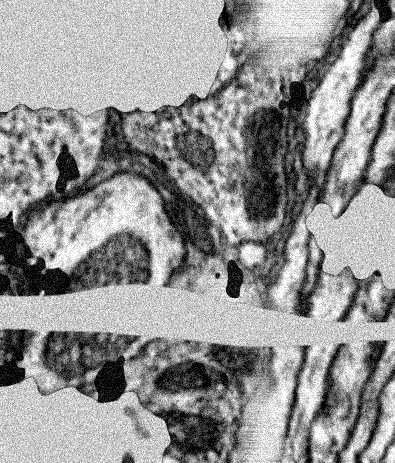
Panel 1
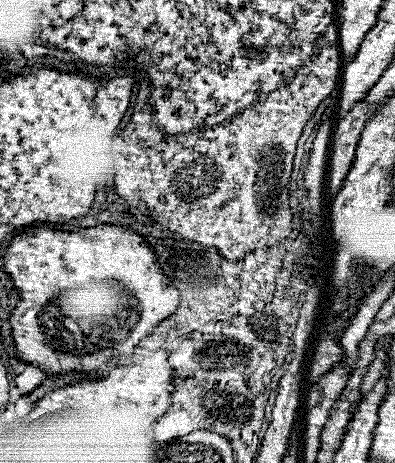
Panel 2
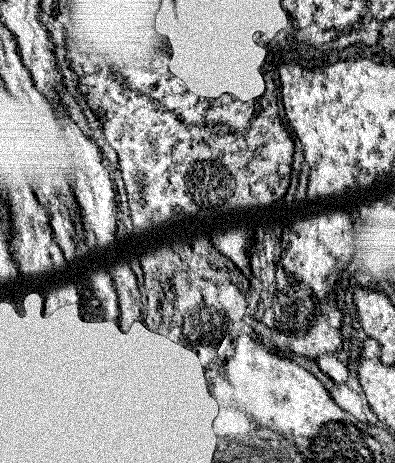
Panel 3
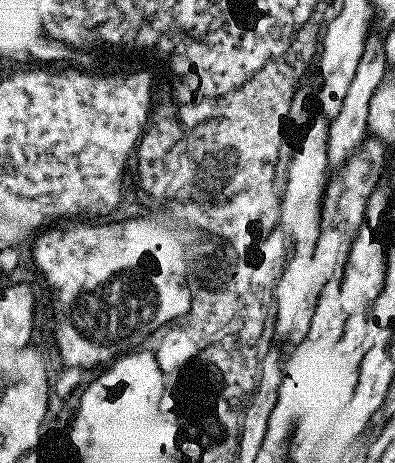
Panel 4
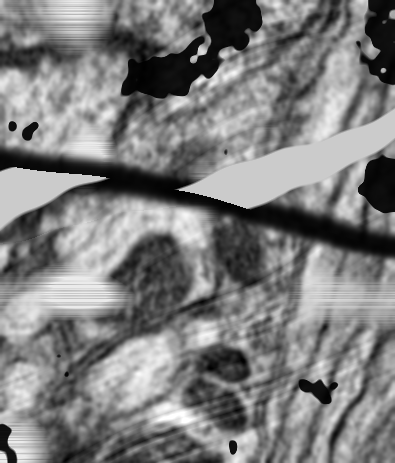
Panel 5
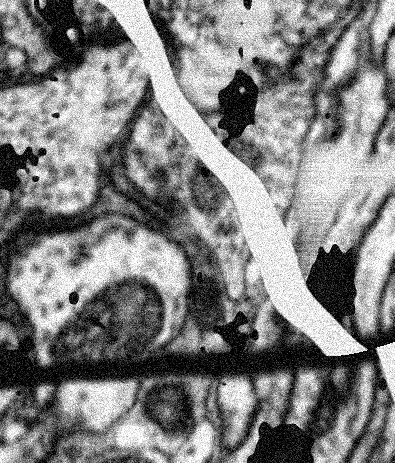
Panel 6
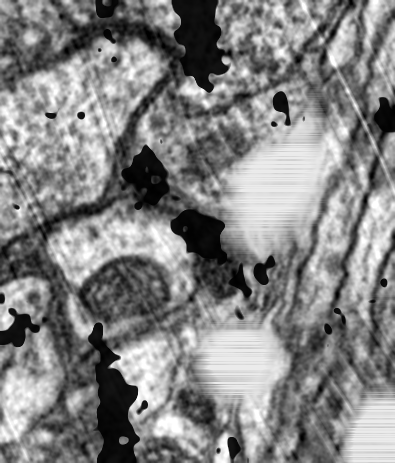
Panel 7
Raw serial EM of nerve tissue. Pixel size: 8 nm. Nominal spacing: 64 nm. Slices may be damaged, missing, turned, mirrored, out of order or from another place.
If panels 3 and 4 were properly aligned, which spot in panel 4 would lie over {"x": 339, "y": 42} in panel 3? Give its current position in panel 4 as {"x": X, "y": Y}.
{"x": 68, "y": 57}

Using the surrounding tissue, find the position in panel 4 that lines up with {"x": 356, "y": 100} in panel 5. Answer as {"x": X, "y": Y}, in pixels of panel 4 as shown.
{"x": 356, "y": 71}

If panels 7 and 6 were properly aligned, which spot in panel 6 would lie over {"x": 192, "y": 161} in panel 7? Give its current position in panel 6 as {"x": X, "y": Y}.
{"x": 201, "y": 187}

